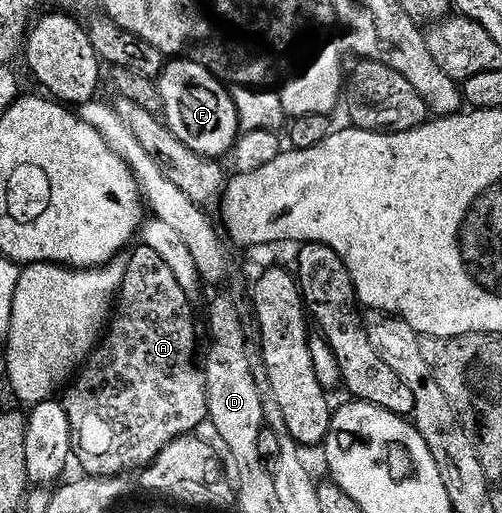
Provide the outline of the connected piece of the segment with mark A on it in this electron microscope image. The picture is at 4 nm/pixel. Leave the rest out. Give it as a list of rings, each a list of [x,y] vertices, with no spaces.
[[[138,244],[138,249],[133,254],[128,254],[125,263],[125,274],[123,275],[123,283],[121,291],[117,294],[115,302],[115,312],[112,314],[111,320],[108,322],[107,328],[97,346],[89,355],[89,360],[81,366],[79,372],[72,378],[71,384],[68,386],[69,394],[63,397],[63,404],[67,411],[67,419],[71,423],[71,453],[82,465],[86,474],[95,477],[108,477],[110,475],[124,474],[124,469],[134,469],[140,471],[156,457],[159,451],[163,451],[163,447],[167,447],[177,437],[184,437],[192,434],[202,424],[206,424],[209,416],[209,408],[207,407],[207,391],[205,390],[205,374],[193,362],[193,340],[197,337],[197,329],[193,326],[193,305],[190,294],[183,291],[179,287],[178,280],[175,279],[174,272],[171,267],[163,263],[163,258],[158,252],[153,251],[151,247],[145,244]]]

